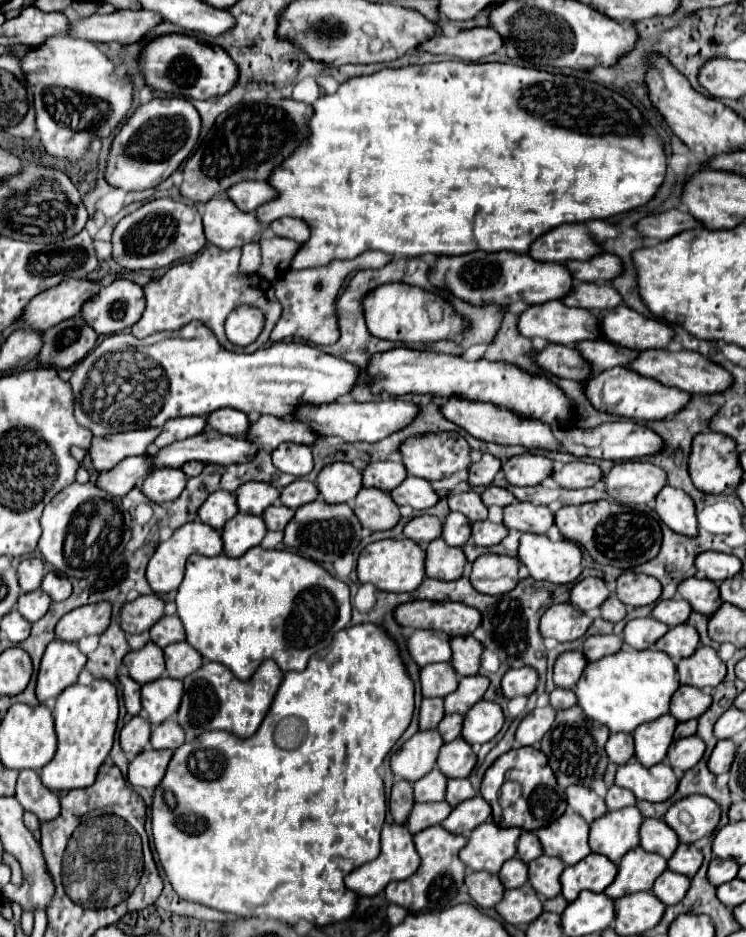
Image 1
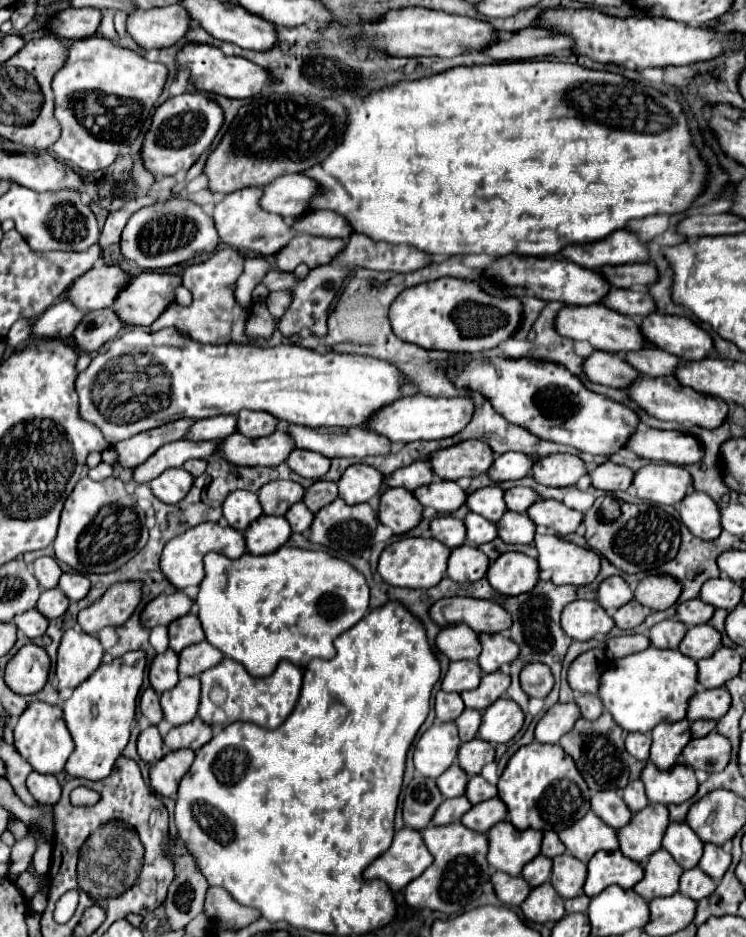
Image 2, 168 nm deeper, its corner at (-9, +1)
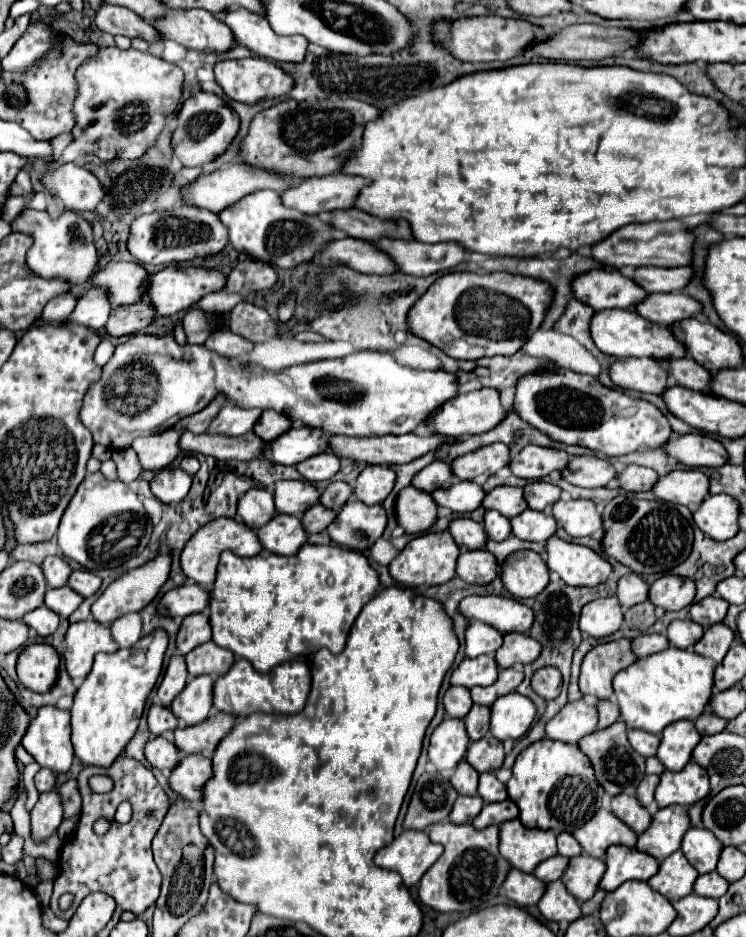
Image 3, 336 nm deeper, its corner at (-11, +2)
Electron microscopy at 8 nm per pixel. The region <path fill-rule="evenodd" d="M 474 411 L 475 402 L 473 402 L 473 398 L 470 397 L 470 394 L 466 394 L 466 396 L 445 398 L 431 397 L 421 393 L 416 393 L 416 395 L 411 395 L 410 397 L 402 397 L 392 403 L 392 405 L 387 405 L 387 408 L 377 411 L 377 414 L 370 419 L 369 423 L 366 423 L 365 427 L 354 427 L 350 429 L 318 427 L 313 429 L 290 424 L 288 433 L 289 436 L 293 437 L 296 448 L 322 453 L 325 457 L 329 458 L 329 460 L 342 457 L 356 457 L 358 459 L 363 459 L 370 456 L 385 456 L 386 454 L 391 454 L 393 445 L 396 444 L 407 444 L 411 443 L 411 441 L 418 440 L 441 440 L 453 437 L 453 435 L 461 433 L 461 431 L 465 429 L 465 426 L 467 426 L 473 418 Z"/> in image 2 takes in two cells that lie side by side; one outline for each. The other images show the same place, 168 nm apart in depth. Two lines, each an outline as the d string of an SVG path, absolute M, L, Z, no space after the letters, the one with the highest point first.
M416 393L410 397L402 397L392 405L387 405L387 408L377 411L365 428L389 438L393 445L418 440L441 440L461 433L473 418L474 411L475 402L470 394L445 398Z
M290 424L288 430L289 436L293 437L296 448L322 453L329 460L342 457L363 459L377 455L385 456L386 454L391 454L393 450L393 444L389 438L379 435L379 433L374 433L365 427L354 427L350 429L318 427L313 429Z

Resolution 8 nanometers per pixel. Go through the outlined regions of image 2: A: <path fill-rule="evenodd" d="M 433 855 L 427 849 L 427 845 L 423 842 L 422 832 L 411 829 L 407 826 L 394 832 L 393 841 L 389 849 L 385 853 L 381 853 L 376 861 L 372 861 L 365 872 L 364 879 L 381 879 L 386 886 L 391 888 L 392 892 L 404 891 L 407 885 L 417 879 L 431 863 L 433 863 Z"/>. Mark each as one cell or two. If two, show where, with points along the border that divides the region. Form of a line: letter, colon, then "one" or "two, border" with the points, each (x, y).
A: one

